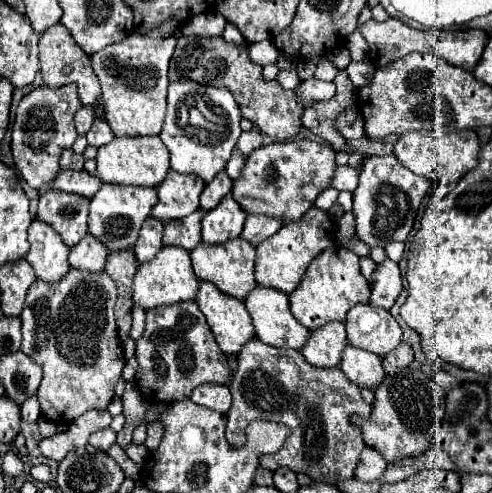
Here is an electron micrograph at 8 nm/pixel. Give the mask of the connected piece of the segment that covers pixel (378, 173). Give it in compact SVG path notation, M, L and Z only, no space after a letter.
M363 156L359 186L353 192L353 212L357 214L357 234L369 246L387 246L387 242L405 242L419 204L431 182L425 176L407 170L395 156Z

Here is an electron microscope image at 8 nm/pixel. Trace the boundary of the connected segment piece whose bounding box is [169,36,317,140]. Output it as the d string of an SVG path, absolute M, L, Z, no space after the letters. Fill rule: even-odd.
M183 36L177 42L175 54L169 66L169 80L189 78L201 84L209 84L215 88L227 88L233 92L243 118L251 120L259 130L275 140L297 138L299 130L303 128L301 116L307 108L315 106L317 102L301 104L295 90L285 90L277 80L263 80L263 68L249 58L249 42L245 44L231 44L225 42L221 36Z

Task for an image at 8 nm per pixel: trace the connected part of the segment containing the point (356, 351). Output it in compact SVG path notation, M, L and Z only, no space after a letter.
M353 344L345 346L345 350L341 354L339 368L359 388L371 388L371 390L375 390L377 384L385 376L383 366L381 366L381 358L377 354L373 354L373 352L369 352L369 350L357 348Z

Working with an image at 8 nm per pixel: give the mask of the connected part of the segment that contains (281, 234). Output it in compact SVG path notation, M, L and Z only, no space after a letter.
M311 206L301 220L295 222L285 222L283 228L273 234L271 238L263 240L257 246L257 258L255 258L255 280L257 284L269 286L269 288L277 288L285 294L291 294L305 268L309 266L309 262L323 252L325 248L329 248L335 242L335 232L333 232L333 218L329 216L329 212L323 212L315 206Z

